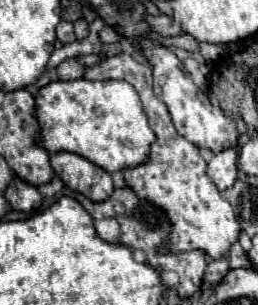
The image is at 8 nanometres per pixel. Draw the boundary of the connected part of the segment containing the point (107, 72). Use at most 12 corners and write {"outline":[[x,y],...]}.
{"outline":[[121,53],[85,79],[123,79],[157,141],[123,171],[165,209],[169,251],[227,257],[241,225],[199,149],[153,95],[151,67]]}

